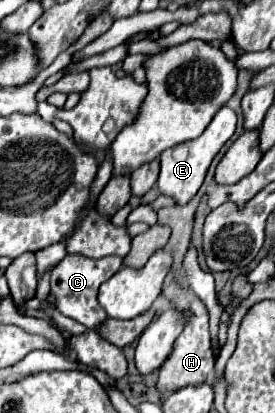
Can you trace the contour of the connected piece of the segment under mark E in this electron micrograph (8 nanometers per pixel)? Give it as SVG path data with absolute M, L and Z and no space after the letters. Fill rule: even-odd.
M224 106L216 112L208 128L194 140L182 142L174 148L168 148L160 154L160 176L158 176L158 190L162 196L174 198L176 206L184 206L190 202L190 198L198 192L198 188L204 182L204 174L212 162L212 158L218 154L218 150L224 146L224 142L234 134L236 128L236 114Z

